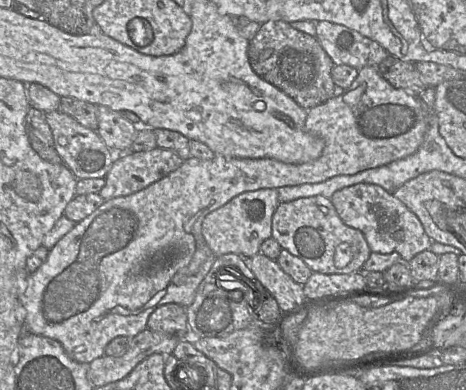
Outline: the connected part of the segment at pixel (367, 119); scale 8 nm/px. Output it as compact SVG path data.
M366 66L359 69L356 79L350 87L344 89L343 93L307 110L305 130L322 139L324 142L323 152L318 159L302 164L289 164L272 158L227 158L221 155L215 155L213 159L201 160L195 157L189 157L183 161L178 169L152 183L148 187L127 196L116 197L104 201L104 203L92 214L76 223L75 226L49 251L46 261L34 273L29 275L27 286L20 299L21 304L26 310L25 331L58 341L72 360L81 364L89 364L93 360L104 355L106 346L114 338L126 336L132 339L134 336L148 328L148 318L159 306L167 303L176 303L187 308L191 305L195 299L199 285L210 271L217 257L206 244L201 232L202 220L208 213L220 208L235 196L247 191L265 188L278 189L283 186L295 186L307 183L320 183L334 176L353 175L367 169L384 166L393 161L406 158L415 153L422 144L430 124L430 114L430 110L418 96L392 86L381 76L377 67Z

